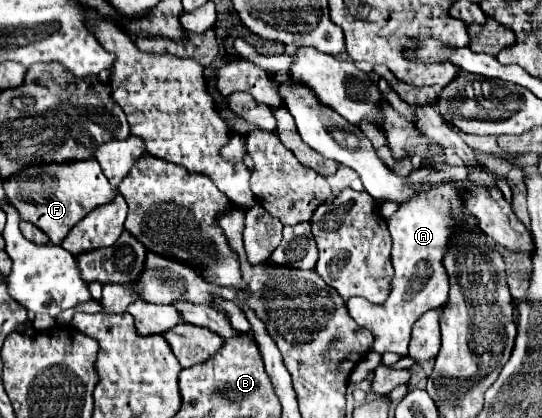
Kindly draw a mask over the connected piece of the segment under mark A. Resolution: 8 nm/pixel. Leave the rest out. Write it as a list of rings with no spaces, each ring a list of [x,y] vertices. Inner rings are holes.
[[[286,82],[282,84],[280,94],[284,98],[284,106],[296,120],[302,140],[310,148],[320,152],[324,158],[332,158],[338,164],[354,168],[364,184],[364,190],[374,200],[390,200],[398,204],[396,214],[388,220],[388,230],[392,236],[392,266],[396,270],[388,300],[376,306],[368,300],[350,298],[346,306],[350,316],[362,328],[368,328],[374,334],[374,352],[396,352],[400,356],[406,356],[412,324],[424,312],[444,306],[448,302],[450,284],[448,272],[444,270],[444,254],[448,254],[456,230],[478,230],[476,218],[464,212],[464,198],[468,196],[468,192],[456,182],[434,184],[430,188],[414,190],[408,182],[410,176],[402,176],[388,168],[378,158],[372,142],[364,136],[364,132],[358,126],[344,122],[344,118],[340,118],[340,114],[336,114],[328,106],[322,106],[308,88]]]

